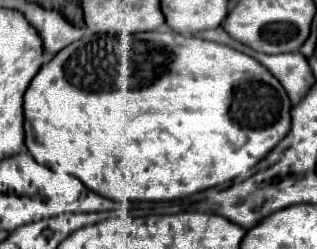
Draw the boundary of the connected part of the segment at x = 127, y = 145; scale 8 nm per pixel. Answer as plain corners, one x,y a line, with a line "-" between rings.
90,31
84,33
82,39
70,43
64,47
50,63
42,65
36,77
32,79
30,87
24,93
24,143
30,155
40,163
56,171
64,171
68,175
78,177
90,191
114,199
114,201
172,201
182,199
192,193
204,191
208,187
220,185
224,181
234,179
242,171
254,167
260,159
264,159
280,139
286,137
290,131
290,99
284,91
284,87
262,67
256,59
234,51
226,45
204,41
198,37
184,37
174,31
150,31
150,33
134,33
130,37
118,37
116,35
94,35

